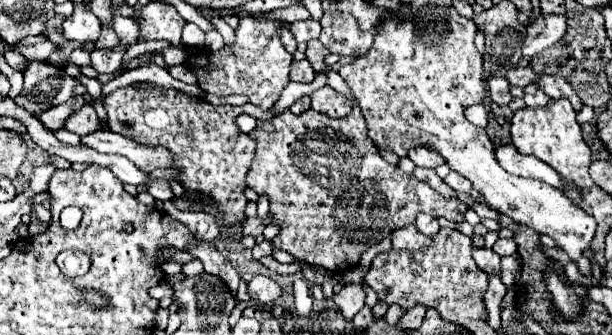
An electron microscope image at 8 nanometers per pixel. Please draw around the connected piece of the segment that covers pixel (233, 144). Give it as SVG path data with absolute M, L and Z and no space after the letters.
M153 83L141 93L139 87L129 85L113 91L105 99L109 129L137 143L169 149L173 155L171 167L179 171L175 181L179 181L185 191L213 199L219 205L217 211L221 215L221 225L233 227L247 219L247 199L243 191L247 187L245 175L251 167L256 143L248 134L239 131L235 117L227 115L225 107L227 105L211 105L205 99Z

